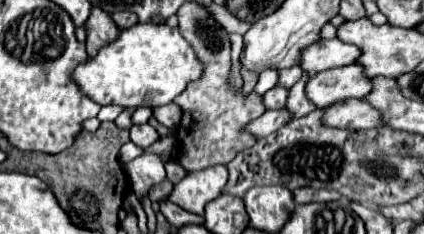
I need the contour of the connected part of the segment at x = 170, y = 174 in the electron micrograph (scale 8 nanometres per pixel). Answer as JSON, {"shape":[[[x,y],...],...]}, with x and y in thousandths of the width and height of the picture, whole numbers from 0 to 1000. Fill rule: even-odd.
{"shape":[[[401,684],[389,701],[392,756],[408,786],[415,786],[425,769],[429,769],[439,744],[434,718],[415,697],[408,684]]]}

